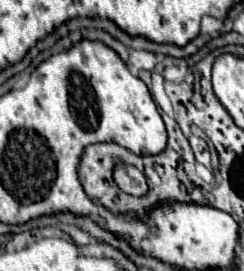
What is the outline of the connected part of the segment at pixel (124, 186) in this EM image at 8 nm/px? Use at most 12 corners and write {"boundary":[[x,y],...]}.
{"boundary":[[132,165],[116,169],[116,183],[124,193],[148,193],[144,173]]}

